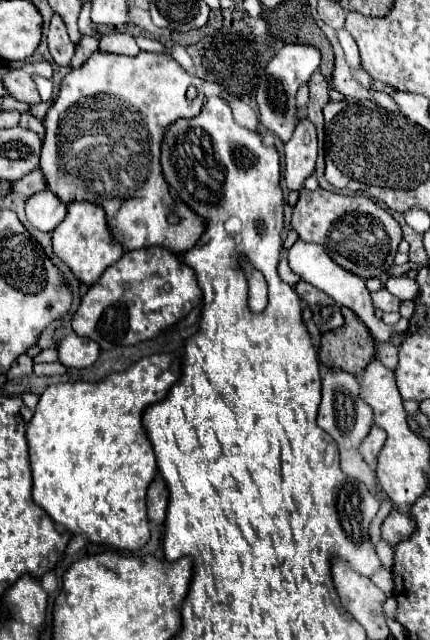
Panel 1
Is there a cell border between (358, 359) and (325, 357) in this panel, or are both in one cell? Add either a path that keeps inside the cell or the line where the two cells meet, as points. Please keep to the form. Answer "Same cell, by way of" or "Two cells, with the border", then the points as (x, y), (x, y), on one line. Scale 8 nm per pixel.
Same cell, by way of (341, 353)

